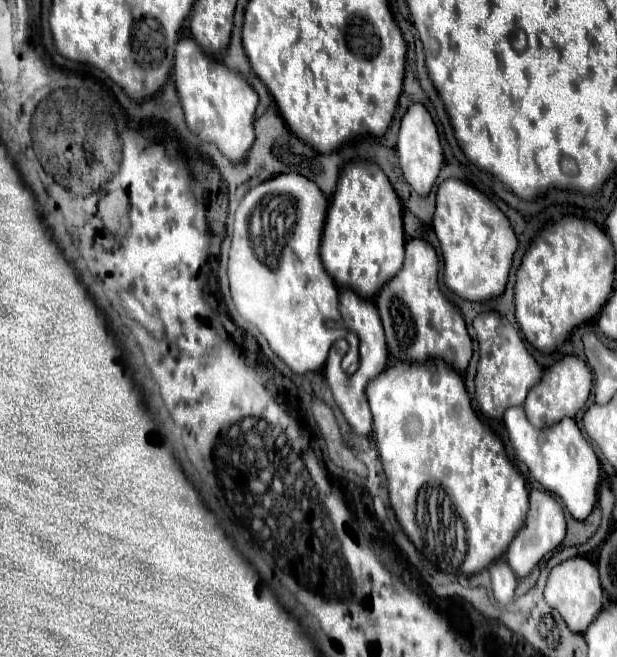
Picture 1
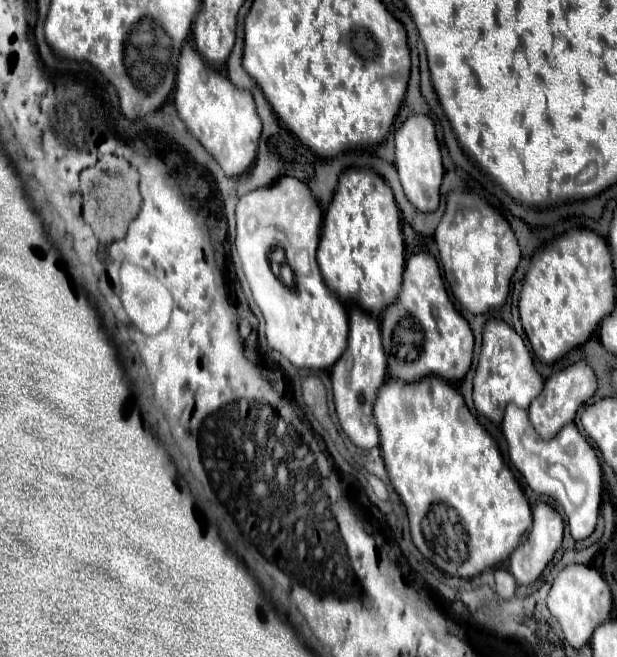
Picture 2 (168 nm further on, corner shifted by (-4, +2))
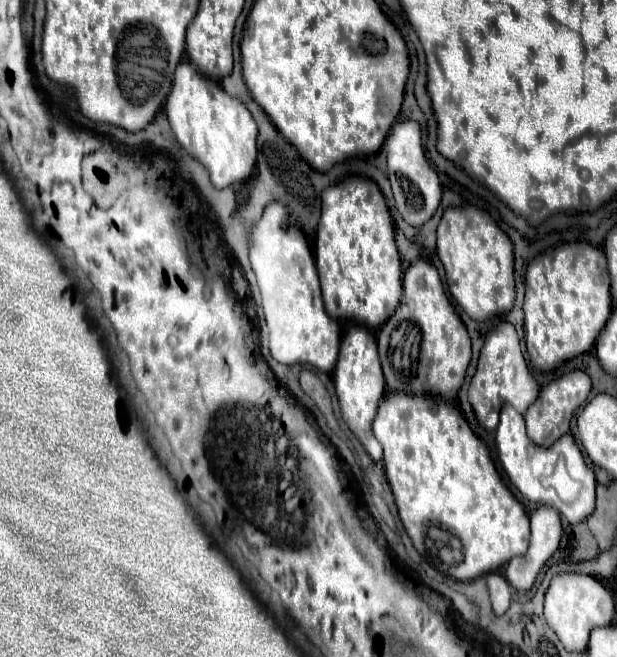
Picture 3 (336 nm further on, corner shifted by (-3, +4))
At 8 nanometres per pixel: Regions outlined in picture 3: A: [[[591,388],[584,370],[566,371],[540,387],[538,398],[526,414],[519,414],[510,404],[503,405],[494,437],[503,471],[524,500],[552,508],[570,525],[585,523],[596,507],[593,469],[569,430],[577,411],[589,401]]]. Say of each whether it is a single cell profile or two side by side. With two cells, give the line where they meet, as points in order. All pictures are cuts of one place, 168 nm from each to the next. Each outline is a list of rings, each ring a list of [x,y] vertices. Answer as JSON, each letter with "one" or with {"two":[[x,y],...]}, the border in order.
{"A":{"two":[[524,415],[526,435],[533,443],[539,446],[548,447],[561,435],[569,433]]}}

